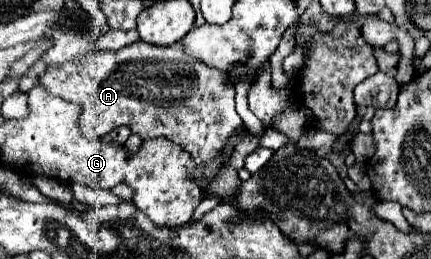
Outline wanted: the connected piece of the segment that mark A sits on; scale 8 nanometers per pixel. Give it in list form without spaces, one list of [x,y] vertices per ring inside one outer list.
[[[139,40],[121,50],[99,50],[93,54],[93,58],[89,58],[89,62],[85,62],[85,70],[77,70],[77,66],[61,66],[61,70],[47,68],[39,78],[39,84],[51,94],[83,106],[81,132],[87,134],[87,138],[103,138],[117,126],[129,126],[143,140],[157,136],[169,138],[187,150],[197,164],[215,160],[229,134],[243,124],[235,110],[235,90],[225,86],[225,72],[209,70],[209,66],[201,66],[201,62],[195,58],[185,58],[185,54],[181,54],[181,44],[149,46],[147,42]]]

